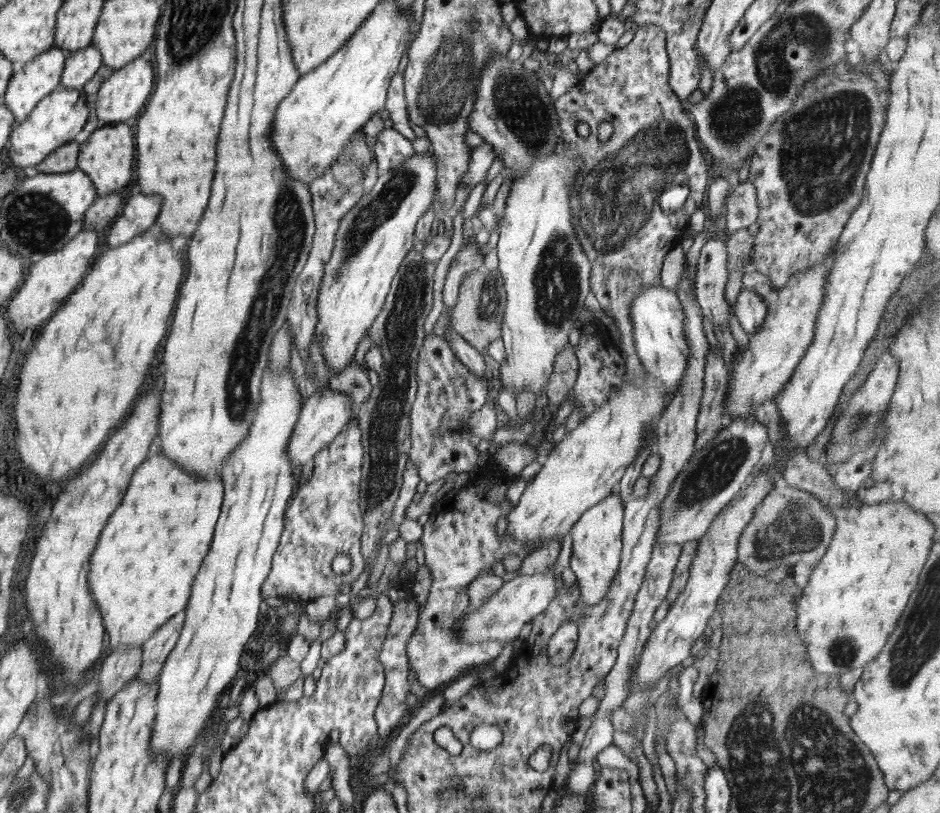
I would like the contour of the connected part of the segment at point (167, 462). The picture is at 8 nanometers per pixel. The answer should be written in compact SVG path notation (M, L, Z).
M159 453L150 456L148 460L143 462L142 466L132 476L132 483L128 487L127 495L124 496L122 504L119 504L118 510L114 512L110 519L108 519L107 526L104 527L100 535L99 542L96 545L95 551L91 556L91 574L89 580L91 582L91 593L95 601L99 604L99 609L103 613L104 630L110 636L110 648L115 651L116 647L124 645L134 645L142 648L143 644L156 632L158 628L164 624L169 618L172 618L178 612L185 610L188 599L191 595L192 585L195 576L198 574L200 565L204 557L209 551L211 542L213 541L215 524L220 516L221 506L223 503L224 487L221 476L213 476L210 478L198 478L192 476L188 472L182 472L182 467L173 463L166 455Z

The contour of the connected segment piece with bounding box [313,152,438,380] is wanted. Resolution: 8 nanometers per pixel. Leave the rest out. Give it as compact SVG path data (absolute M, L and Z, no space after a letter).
M414 153L398 166L380 172L372 191L341 218L330 260L324 267L313 335L330 368L331 380L345 375L354 362L358 344L384 306L393 276L416 243L415 226L431 208L437 189L434 154Z

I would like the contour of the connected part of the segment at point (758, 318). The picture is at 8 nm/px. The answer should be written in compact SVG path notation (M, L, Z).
M752 290L740 291L735 302L735 315L744 332L752 337L762 327L767 315L766 303Z

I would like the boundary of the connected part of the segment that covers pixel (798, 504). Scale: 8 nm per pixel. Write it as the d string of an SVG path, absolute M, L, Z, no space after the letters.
M785 483L776 484L743 530L737 560L758 576L766 575L782 563L799 567L803 560L810 560L816 564L831 544L836 526L835 516L823 507L821 500L810 492Z

